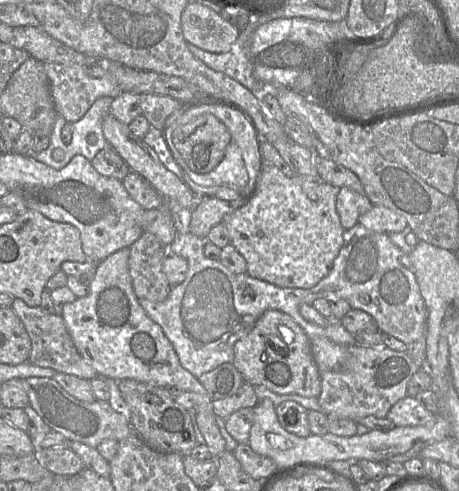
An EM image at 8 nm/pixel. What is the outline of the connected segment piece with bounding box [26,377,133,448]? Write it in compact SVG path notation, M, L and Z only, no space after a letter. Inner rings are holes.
M30 377L26 381L29 405L52 430L61 433L69 440L97 448L105 439L120 441L133 432L129 421L116 412L108 401L80 401L64 390L52 377Z

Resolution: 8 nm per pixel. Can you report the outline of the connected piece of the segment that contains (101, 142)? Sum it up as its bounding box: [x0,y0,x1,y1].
[33,96,113,170]

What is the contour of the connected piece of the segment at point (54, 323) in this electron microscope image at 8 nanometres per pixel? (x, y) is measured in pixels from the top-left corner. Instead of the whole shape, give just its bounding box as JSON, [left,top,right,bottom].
[11,298,98,379]

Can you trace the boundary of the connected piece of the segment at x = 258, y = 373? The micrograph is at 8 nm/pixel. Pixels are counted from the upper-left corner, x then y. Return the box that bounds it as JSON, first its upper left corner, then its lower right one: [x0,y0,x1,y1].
[233,310,321,397]

